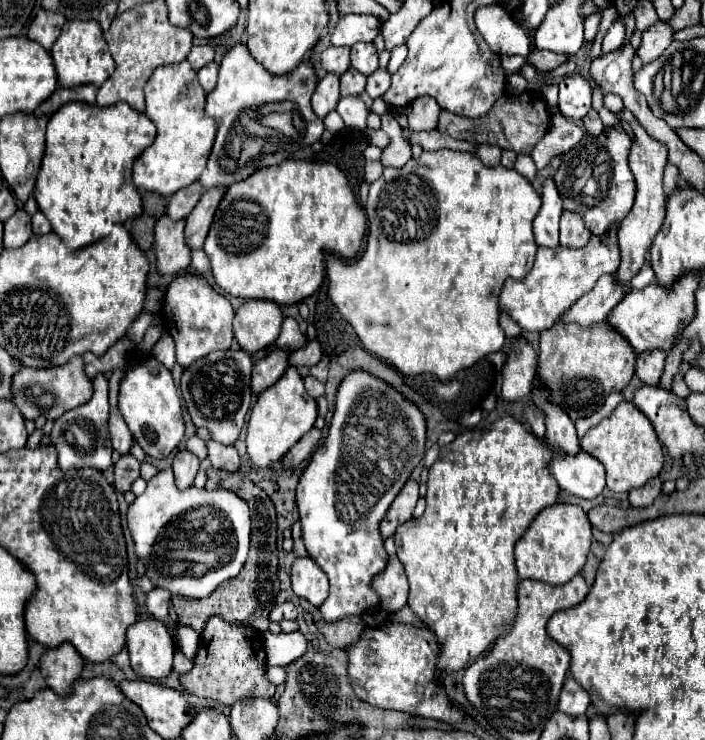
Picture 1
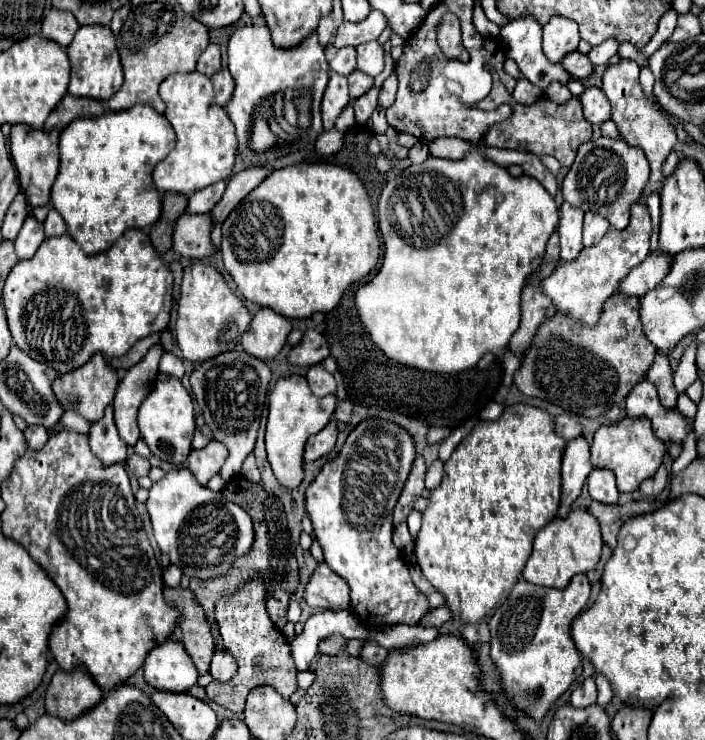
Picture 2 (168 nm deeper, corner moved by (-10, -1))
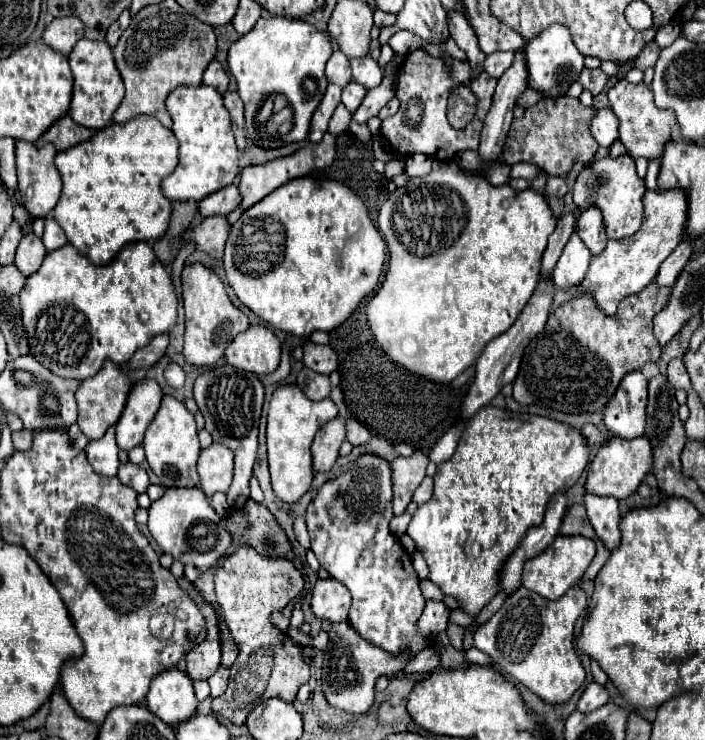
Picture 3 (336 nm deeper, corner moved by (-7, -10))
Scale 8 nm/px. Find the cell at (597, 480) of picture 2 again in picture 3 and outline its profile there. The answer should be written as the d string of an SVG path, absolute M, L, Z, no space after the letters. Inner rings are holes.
M585 489L585 507L597 535L601 535L609 543L609 547L615 549L619 543L617 539L619 539L619 523L621 523L617 499L599 497Z

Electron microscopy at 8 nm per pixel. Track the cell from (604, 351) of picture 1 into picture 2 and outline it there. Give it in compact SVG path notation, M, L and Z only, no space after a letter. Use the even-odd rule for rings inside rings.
M610 296L610 304L594 328L568 326L560 314L546 318L536 330L532 346L522 354L514 386L526 396L554 402L576 416L596 418L628 396L632 386L646 376L656 352L640 326L640 298Z

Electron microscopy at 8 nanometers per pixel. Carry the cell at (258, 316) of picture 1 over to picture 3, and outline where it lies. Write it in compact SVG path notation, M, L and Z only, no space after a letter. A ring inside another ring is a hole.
M255 325L231 341L225 351L225 359L237 369L269 375L279 367L281 341L267 327Z

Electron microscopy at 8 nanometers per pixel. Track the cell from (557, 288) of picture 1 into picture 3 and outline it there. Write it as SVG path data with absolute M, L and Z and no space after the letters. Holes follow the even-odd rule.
M647 191L643 195L643 225L639 231L631 237L609 241L603 253L593 255L585 279L573 287L575 295L591 295L597 309L605 315L615 315L619 301L645 289L653 281L659 265L681 243L685 233L685 217L687 199L683 191Z

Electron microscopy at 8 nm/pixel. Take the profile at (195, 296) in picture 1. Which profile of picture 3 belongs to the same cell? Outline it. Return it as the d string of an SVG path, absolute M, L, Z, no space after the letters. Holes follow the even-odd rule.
M201 263L187 265L183 269L181 281L183 281L183 305L185 305L183 357L189 365L213 367L217 361L223 359L227 345L249 327L247 315L231 303L221 279Z

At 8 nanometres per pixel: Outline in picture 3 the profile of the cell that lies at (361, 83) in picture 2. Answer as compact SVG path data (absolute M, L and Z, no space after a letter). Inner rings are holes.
M351 81L347 87L343 87L343 99L341 99L341 101L343 101L343 105L345 105L351 113L355 113L355 109L361 105L365 93L367 93L365 87L361 87L359 83Z

